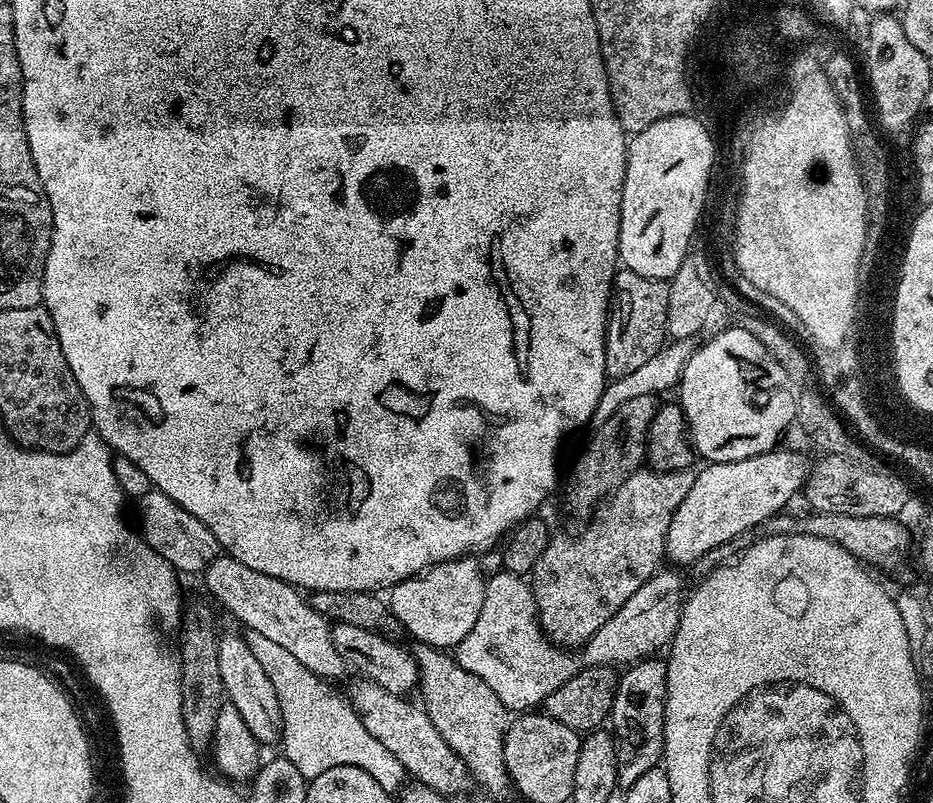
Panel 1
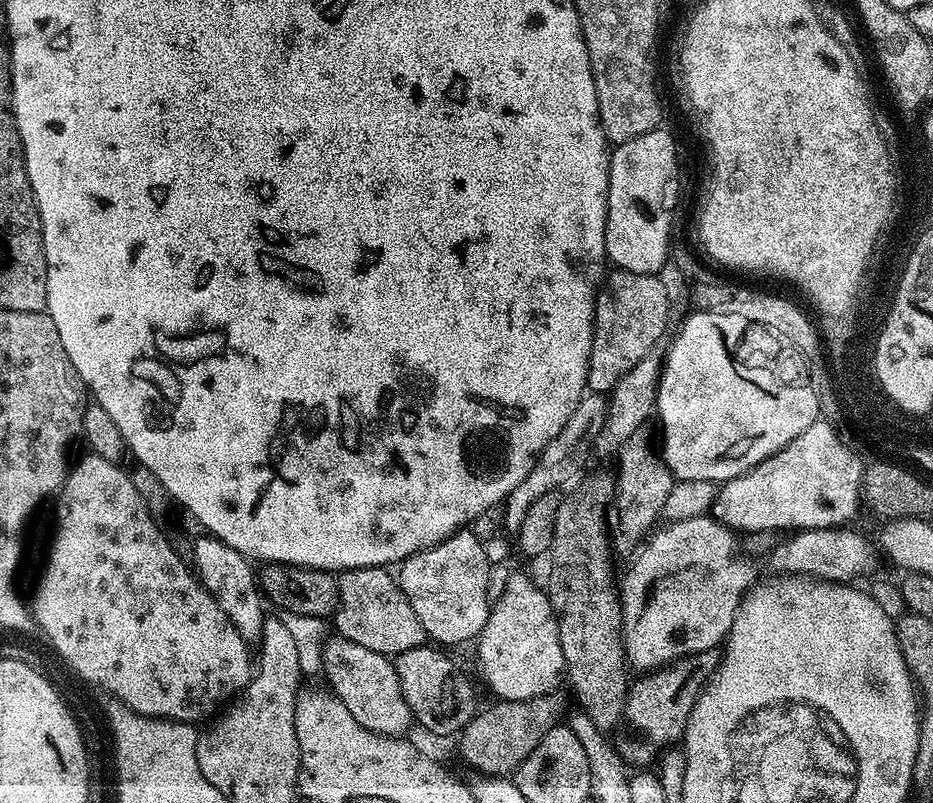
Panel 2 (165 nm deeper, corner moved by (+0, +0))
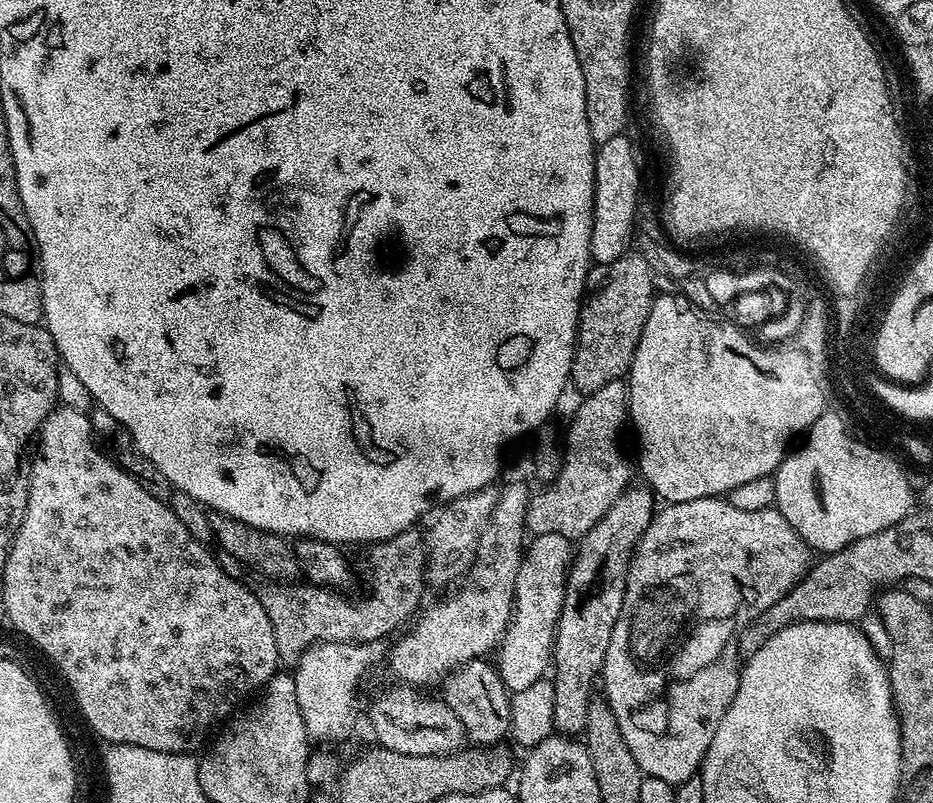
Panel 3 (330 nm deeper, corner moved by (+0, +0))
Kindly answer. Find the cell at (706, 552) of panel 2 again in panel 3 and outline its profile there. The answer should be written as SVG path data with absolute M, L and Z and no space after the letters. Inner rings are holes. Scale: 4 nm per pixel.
M707 496L690 502L665 503L653 515L650 526L642 534L640 545L632 553L622 610L610 634L610 646L606 650L602 669L603 699L610 706L614 718L618 718L618 730L622 738L626 738L626 746L630 746L630 754L634 754L634 762L641 764L647 775L662 778L662 782L677 786L699 773L706 750L710 742L714 742L714 734L718 734L718 722L722 722L722 714L726 714L740 681L740 668L737 665L716 663L723 658L728 643L731 645L737 639L740 629L782 599L784 594L806 575L813 563L813 549L808 547L808 543L797 534L796 528L790 526L790 522L786 522L786 518L782 518L782 514L776 511L775 507L766 510L738 510L738 506L730 506L726 498Z

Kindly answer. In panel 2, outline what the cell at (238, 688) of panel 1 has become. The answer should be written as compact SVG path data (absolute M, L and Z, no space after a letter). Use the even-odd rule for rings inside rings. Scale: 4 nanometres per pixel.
M200 534L200 537L191 543L190 554L201 584L215 597L223 612L231 618L240 631L246 634L258 632L266 612L265 609L262 610L264 600L259 590L255 569L252 570L253 565L249 559L240 551L234 550L232 546L209 534Z

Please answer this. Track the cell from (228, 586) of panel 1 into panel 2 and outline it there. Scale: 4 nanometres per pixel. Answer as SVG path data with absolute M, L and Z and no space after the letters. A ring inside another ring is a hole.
M345 643L343 647L344 660L338 661L332 668L337 699L346 706L346 710L350 710L350 714L354 714L357 722L366 726L366 730L379 736L403 737L404 731L414 724L414 717L402 694L395 663L374 648L350 643Z

